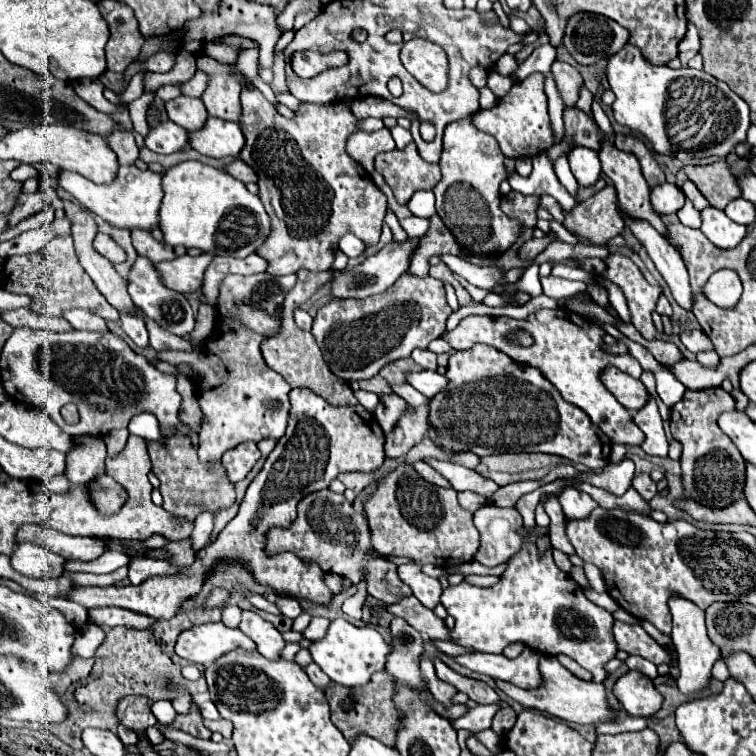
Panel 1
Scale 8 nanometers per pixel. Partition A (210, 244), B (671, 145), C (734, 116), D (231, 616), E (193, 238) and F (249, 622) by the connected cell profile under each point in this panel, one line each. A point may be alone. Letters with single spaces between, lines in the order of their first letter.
A E
B C
D
F

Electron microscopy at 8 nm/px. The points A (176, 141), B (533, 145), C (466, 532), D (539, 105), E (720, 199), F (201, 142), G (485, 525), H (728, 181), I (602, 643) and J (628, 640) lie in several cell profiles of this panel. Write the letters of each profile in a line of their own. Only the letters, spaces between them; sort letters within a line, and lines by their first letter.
A
B D
C
E H
F
G
I
J

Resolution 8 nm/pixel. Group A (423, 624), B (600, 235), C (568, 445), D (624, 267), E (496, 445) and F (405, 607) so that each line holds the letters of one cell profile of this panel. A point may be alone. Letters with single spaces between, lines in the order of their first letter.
A F
B
C E
D

